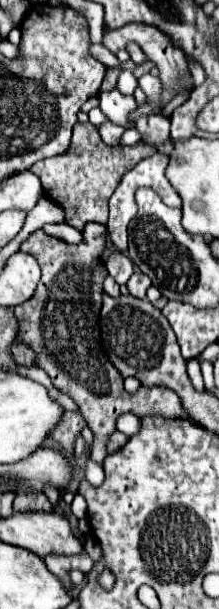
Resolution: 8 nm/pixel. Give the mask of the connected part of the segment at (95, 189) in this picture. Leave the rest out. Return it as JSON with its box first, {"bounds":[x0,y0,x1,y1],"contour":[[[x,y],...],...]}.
{"bounds":[30,122,156,230],"contour":[[[76,122],[72,130],[72,146],[66,154],[46,158],[36,162],[30,172],[42,182],[44,194],[60,204],[66,212],[66,224],[82,230],[88,222],[106,225],[108,222],[108,202],[114,194],[120,178],[132,170],[142,158],[152,156],[156,150],[144,142],[134,146],[106,146],[98,134],[98,128],[90,122]]]}

